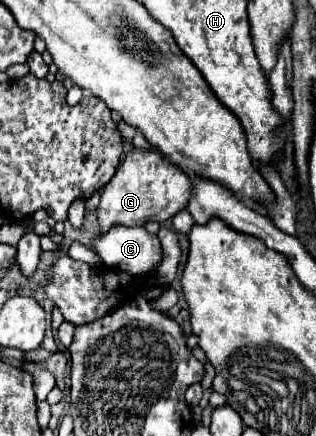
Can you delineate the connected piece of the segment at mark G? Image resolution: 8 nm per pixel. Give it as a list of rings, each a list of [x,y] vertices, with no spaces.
[[[134,147],[130,153],[126,153],[114,177],[102,189],[102,197],[98,205],[100,231],[106,231],[110,229],[110,225],[116,225],[116,223],[126,227],[144,225],[146,221],[164,223],[170,217],[174,217],[178,211],[186,209],[192,193],[194,193],[192,179],[180,169],[176,169],[174,165],[170,165],[162,157],[162,153],[154,149]]]

